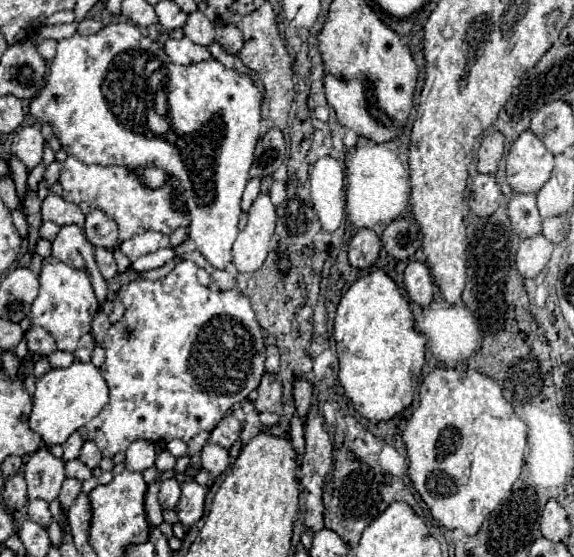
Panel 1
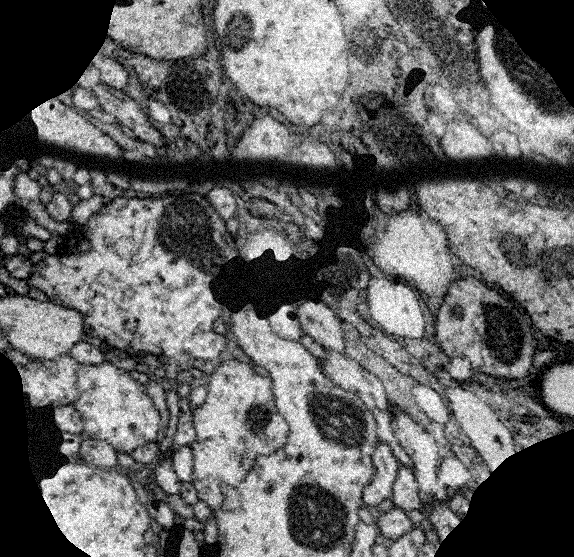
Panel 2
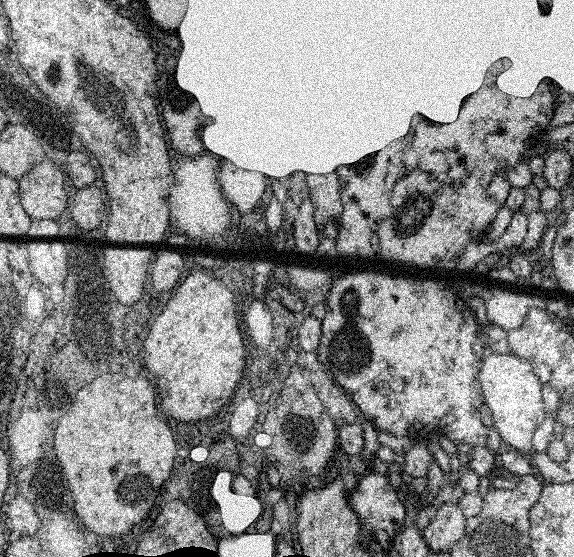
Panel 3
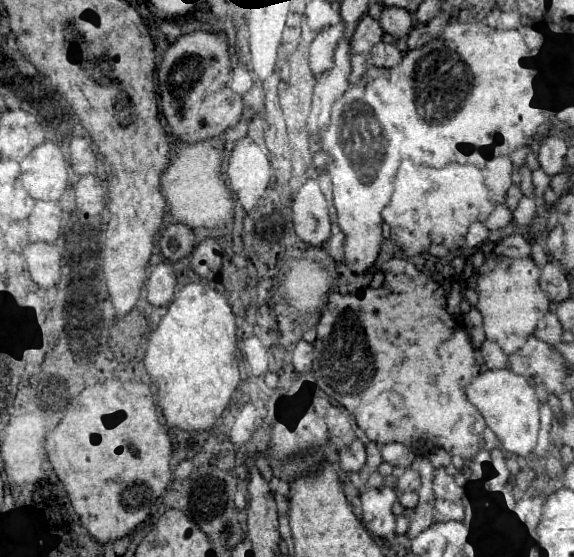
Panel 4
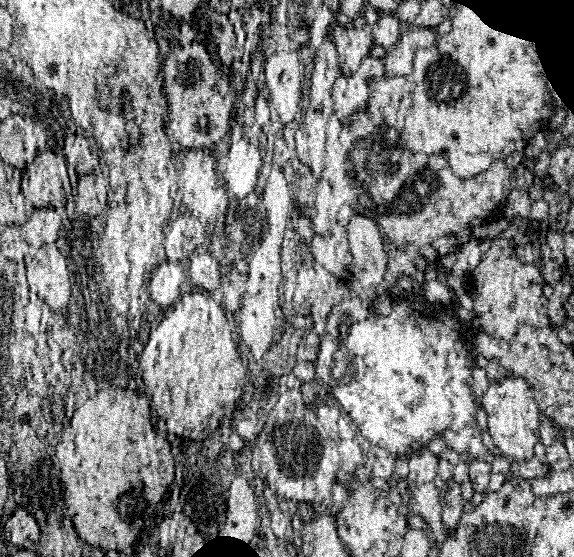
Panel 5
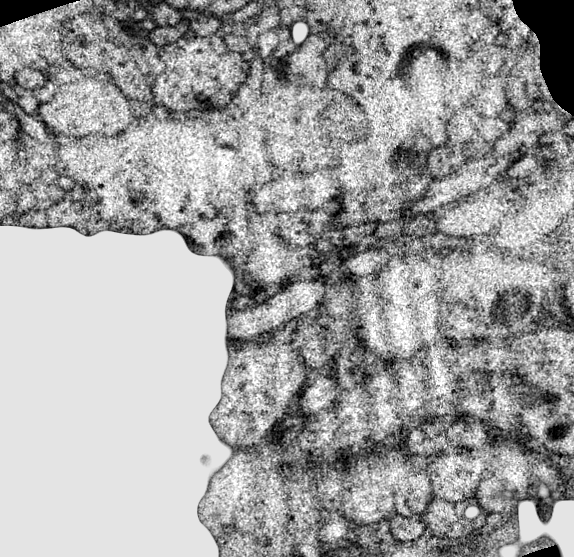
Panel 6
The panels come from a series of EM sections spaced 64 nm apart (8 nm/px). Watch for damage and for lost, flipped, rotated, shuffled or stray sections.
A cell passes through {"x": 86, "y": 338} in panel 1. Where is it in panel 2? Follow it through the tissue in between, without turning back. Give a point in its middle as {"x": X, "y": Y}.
{"x": 83, "y": 352}

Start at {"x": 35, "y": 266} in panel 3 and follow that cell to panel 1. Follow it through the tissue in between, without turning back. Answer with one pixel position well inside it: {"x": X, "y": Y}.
{"x": 532, "y": 254}

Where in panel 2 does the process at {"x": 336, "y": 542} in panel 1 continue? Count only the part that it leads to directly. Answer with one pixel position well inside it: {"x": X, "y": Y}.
{"x": 111, "y": 73}

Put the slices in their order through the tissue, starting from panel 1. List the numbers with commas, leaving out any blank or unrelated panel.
1, 4, 2, 3, 6, 5

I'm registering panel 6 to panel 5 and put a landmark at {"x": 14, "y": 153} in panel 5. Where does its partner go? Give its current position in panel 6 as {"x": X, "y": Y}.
{"x": 492, "y": 497}

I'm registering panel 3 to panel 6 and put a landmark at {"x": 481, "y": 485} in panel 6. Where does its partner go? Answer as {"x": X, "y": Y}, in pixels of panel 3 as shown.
{"x": 27, "y": 171}

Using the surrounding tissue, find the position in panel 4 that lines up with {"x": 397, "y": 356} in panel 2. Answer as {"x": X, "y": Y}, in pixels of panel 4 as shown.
{"x": 276, "y": 135}

